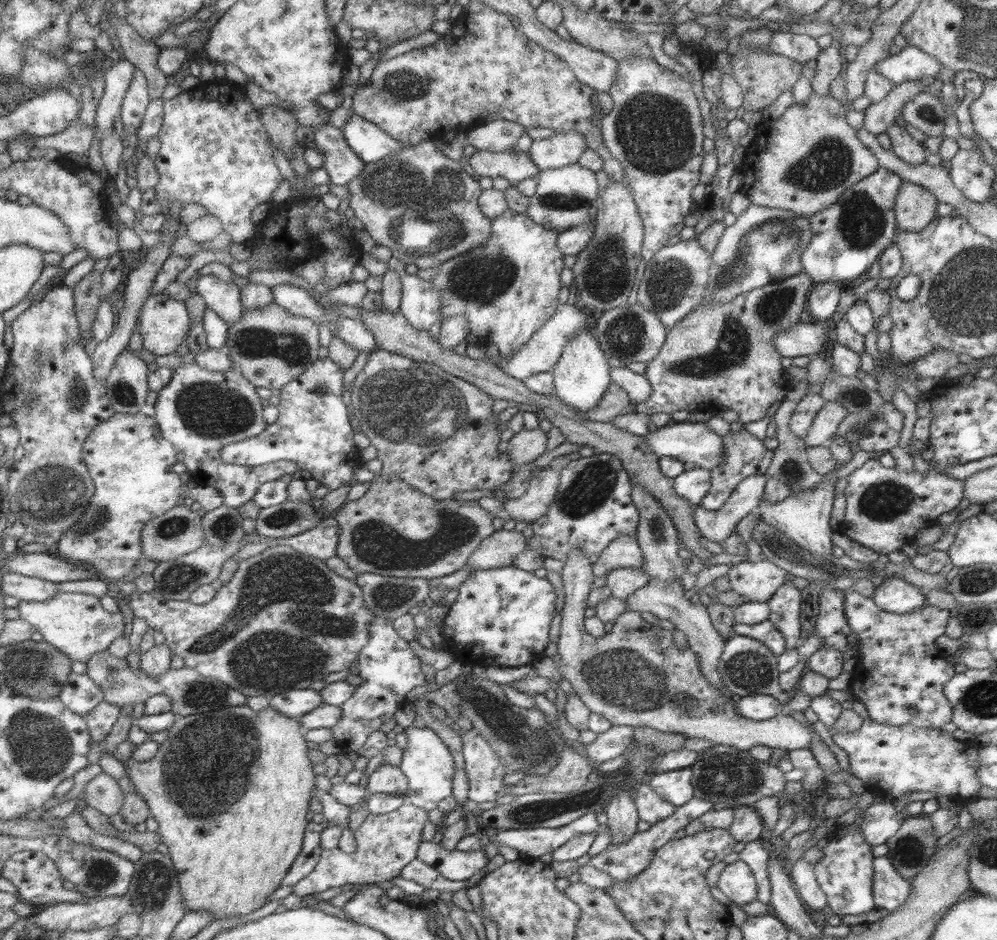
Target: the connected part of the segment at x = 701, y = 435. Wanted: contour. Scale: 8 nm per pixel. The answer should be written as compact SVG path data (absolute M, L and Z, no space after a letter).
M672 422L669 425L657 427L656 431L648 432L643 438L651 452L654 452L658 457L665 455L673 457L679 462L691 462L693 466L708 471L720 466L724 460L722 436L711 431L705 423Z

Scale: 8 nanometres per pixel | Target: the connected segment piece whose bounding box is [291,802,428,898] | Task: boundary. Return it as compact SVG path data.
M408 802L388 814L369 814L353 832L356 842L354 852L347 854L337 847L322 849L317 864L307 877L292 886L291 894L303 898L333 887L349 884L363 886L395 878L401 868L416 857L421 831L427 820L427 813Z

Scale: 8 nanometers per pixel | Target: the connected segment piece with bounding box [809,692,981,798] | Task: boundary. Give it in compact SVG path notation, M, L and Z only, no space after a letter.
M823 692L811 698L809 708L828 728L833 744L847 754L851 775L861 779L874 793L886 793L895 798L906 792L934 792L937 796L969 798L975 796L981 787L975 777L980 765L980 747L975 741L959 742L942 729L881 725L869 717L861 719L859 728L854 732L837 733L832 732L830 726L842 711L841 703Z

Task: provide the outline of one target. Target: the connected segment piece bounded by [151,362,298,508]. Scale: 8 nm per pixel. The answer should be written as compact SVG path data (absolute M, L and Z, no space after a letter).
M193 362L179 365L173 370L169 382L151 398L155 409L154 422L159 427L163 438L173 445L177 462L184 464L192 484L216 488L222 496L222 504L229 508L239 508L244 502L251 501L260 484L277 480L284 474L291 475L298 468L295 463L286 460L259 466L241 466L221 460L220 450L224 446L256 436L268 425L263 420L263 404L255 388L255 385L243 378L236 365L232 364L224 371L211 372Z

